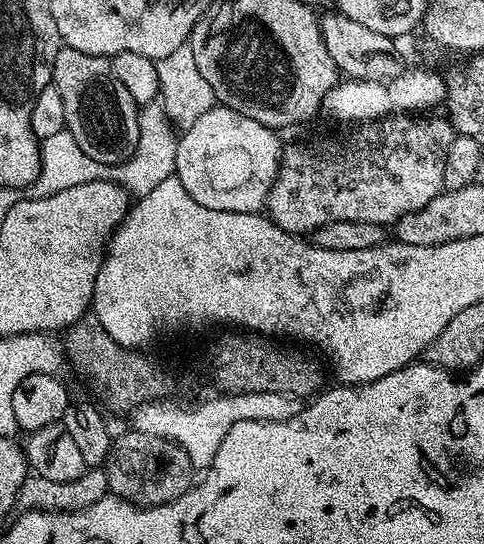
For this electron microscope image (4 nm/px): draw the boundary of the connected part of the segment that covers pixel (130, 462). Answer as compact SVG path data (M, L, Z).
M134 428L114 439L105 471L108 493L136 508L171 504L178 496L185 495L193 484L192 462L179 446L163 436L145 434Z

